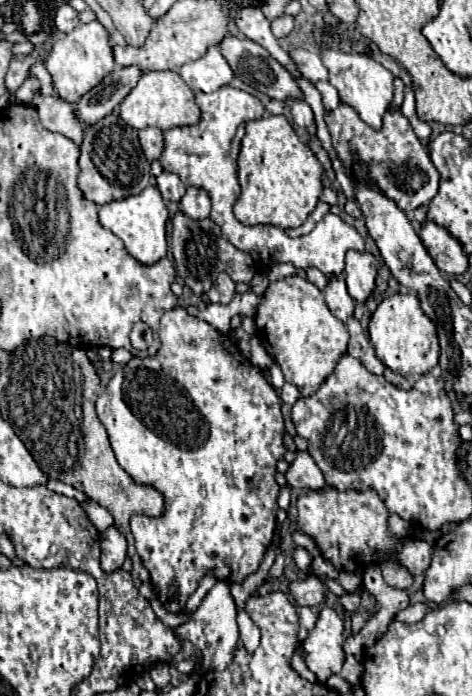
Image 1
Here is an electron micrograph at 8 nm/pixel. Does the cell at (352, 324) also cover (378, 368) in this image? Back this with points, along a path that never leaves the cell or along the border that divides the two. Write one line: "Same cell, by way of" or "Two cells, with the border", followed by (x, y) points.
Same cell, by way of (368, 353)

